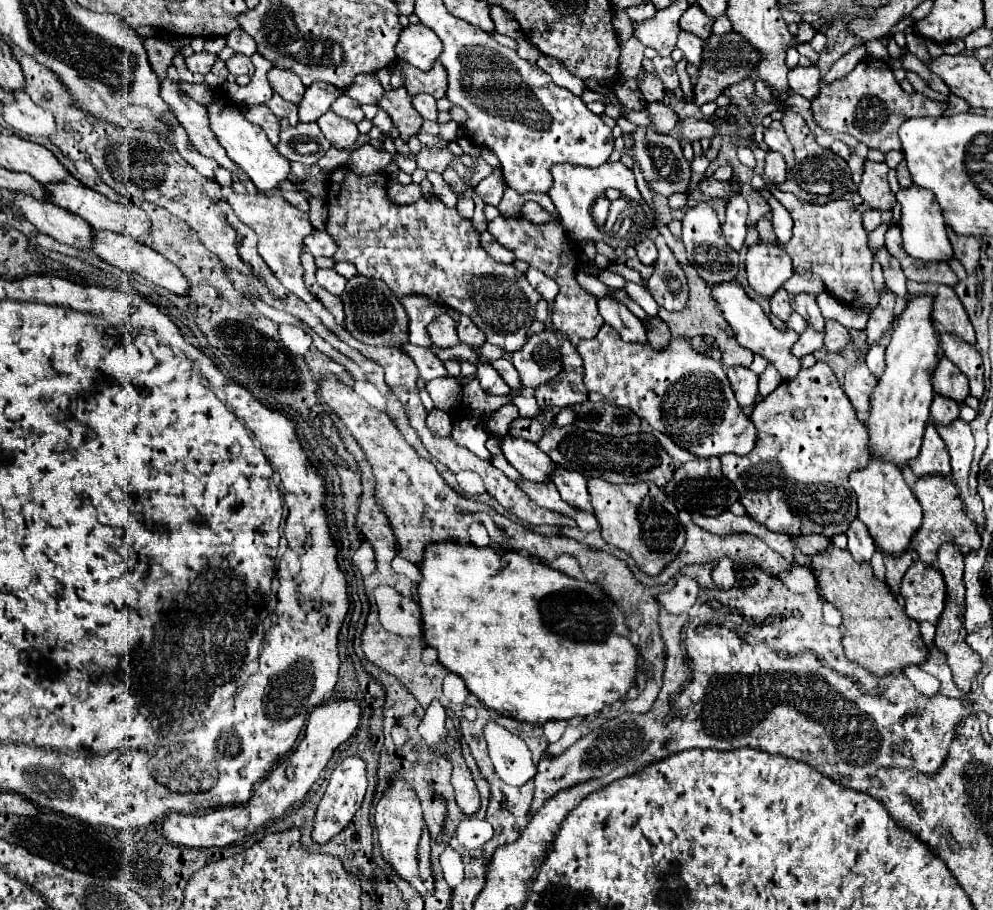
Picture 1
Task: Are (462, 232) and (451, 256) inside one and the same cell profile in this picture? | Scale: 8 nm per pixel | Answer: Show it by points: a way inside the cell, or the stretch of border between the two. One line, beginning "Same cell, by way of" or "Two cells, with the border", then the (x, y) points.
Same cell, by way of (456, 256)

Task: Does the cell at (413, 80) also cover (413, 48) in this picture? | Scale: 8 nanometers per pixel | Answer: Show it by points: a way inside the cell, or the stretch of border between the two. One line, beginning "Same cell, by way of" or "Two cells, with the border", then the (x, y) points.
Two cells, with the border (397, 60), (404, 60), (405, 62), (410, 63), (410, 65), (417, 67), (420, 71), (431, 70), (431, 68), (434, 66), (434, 63), (438, 60)

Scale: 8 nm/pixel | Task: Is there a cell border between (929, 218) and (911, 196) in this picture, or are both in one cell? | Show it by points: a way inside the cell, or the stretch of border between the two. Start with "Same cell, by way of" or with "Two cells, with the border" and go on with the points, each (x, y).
Same cell, by way of (917, 212)

